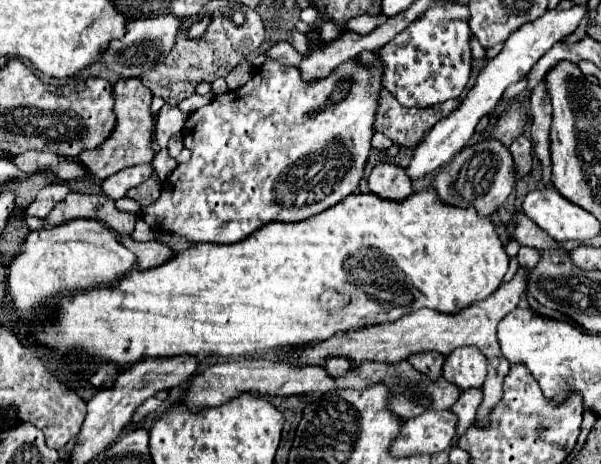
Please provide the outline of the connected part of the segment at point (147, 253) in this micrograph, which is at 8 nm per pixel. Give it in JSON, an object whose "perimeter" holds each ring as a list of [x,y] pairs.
{"perimeter":[[[128,237],[128,239],[120,239],[120,243],[124,243],[134,255],[138,255],[138,269],[144,269],[144,271],[152,267],[160,267],[174,257],[174,249],[170,249],[166,243],[160,243],[156,239],[148,243],[140,243]]]}

